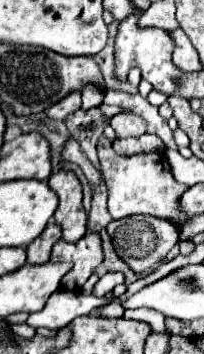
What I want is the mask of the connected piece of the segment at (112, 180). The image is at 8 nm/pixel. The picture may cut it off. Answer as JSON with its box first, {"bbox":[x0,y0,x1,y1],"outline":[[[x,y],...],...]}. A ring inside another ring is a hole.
{"bbox":[97,146,188,222],"outline":[[[101,146],[97,152],[101,162],[101,172],[109,190],[109,214],[113,216],[113,220],[133,214],[149,214],[177,222],[183,220],[183,216],[177,210],[177,202],[188,188],[175,182],[165,154],[153,152],[153,154],[119,156],[113,152],[113,148],[101,148]]]}

